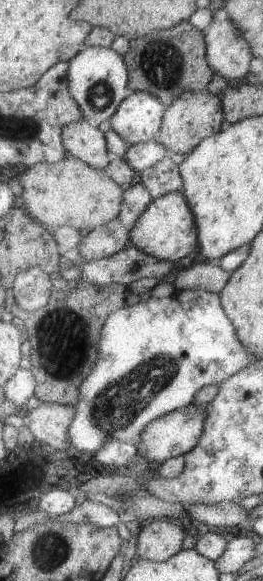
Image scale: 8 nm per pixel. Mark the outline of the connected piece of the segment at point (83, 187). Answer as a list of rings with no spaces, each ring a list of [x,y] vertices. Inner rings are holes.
[[[64,158],[57,162],[44,162],[27,168],[19,178],[21,194],[18,203],[39,222],[52,230],[70,226],[83,234],[114,221],[121,212],[125,200],[125,189],[106,171],[88,165],[80,158]]]

